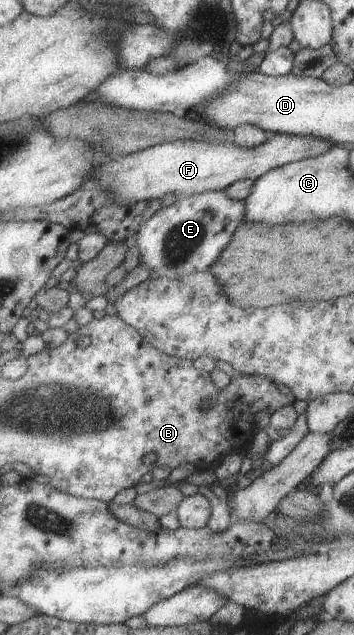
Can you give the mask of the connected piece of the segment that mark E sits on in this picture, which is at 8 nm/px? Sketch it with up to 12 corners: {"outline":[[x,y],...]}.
{"outline":[[223,190],[177,197],[135,233],[151,277],[216,260],[244,221]]}

